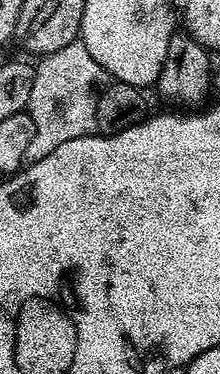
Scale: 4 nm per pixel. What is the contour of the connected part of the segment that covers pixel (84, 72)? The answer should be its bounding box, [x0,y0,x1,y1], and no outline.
[26,40,105,162]

